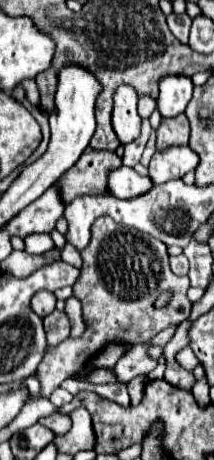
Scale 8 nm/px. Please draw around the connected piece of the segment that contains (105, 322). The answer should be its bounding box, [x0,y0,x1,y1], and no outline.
[36,216,192,398]

